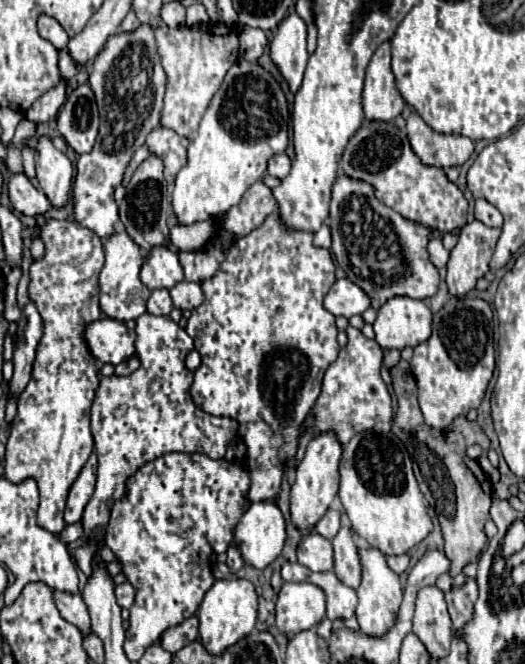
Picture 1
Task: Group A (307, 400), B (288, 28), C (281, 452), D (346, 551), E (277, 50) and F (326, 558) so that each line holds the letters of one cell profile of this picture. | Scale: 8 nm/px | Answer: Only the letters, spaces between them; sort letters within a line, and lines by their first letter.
A C
B E
D
F

